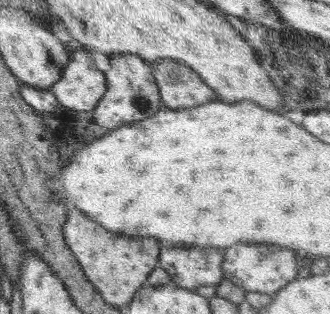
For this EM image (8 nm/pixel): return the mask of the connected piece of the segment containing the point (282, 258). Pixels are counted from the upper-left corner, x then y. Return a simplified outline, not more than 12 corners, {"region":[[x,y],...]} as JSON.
{"region":[[272,244],[224,250],[223,280],[274,297],[298,274],[296,254]]}

